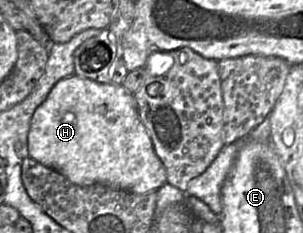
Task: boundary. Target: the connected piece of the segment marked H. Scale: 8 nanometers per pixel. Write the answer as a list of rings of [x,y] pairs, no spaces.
[[[72,75],[58,81],[35,110],[28,133],[29,157],[55,169],[79,186],[104,184],[132,193],[156,192],[167,183],[165,166],[154,150],[151,137],[138,112],[134,94],[124,86]]]

